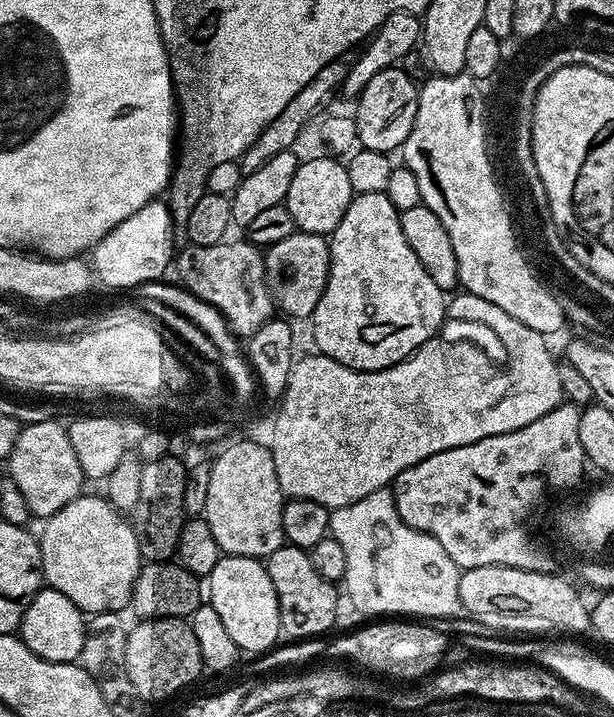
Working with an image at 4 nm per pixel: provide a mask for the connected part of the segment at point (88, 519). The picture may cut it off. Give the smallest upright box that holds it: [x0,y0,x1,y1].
[38,496,142,614]

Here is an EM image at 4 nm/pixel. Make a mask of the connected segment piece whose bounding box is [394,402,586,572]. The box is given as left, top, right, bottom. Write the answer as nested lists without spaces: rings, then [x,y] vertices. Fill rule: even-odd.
[[[561,402],[554,410],[542,414],[542,418],[530,422],[530,426],[482,438],[454,450],[430,454],[430,458],[402,470],[394,481],[396,509],[402,522],[434,537],[461,570],[478,566],[510,566],[531,572],[549,571],[553,567],[550,557],[532,556],[528,519],[551,492],[568,492],[578,487],[584,476],[586,457],[578,438],[580,414],[581,409],[575,404]]]

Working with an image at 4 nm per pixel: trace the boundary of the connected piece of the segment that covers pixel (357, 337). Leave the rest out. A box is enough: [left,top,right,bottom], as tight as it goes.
[310,192,446,372]

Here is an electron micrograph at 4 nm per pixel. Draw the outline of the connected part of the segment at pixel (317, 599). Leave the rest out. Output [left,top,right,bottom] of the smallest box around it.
[266,542,337,638]

